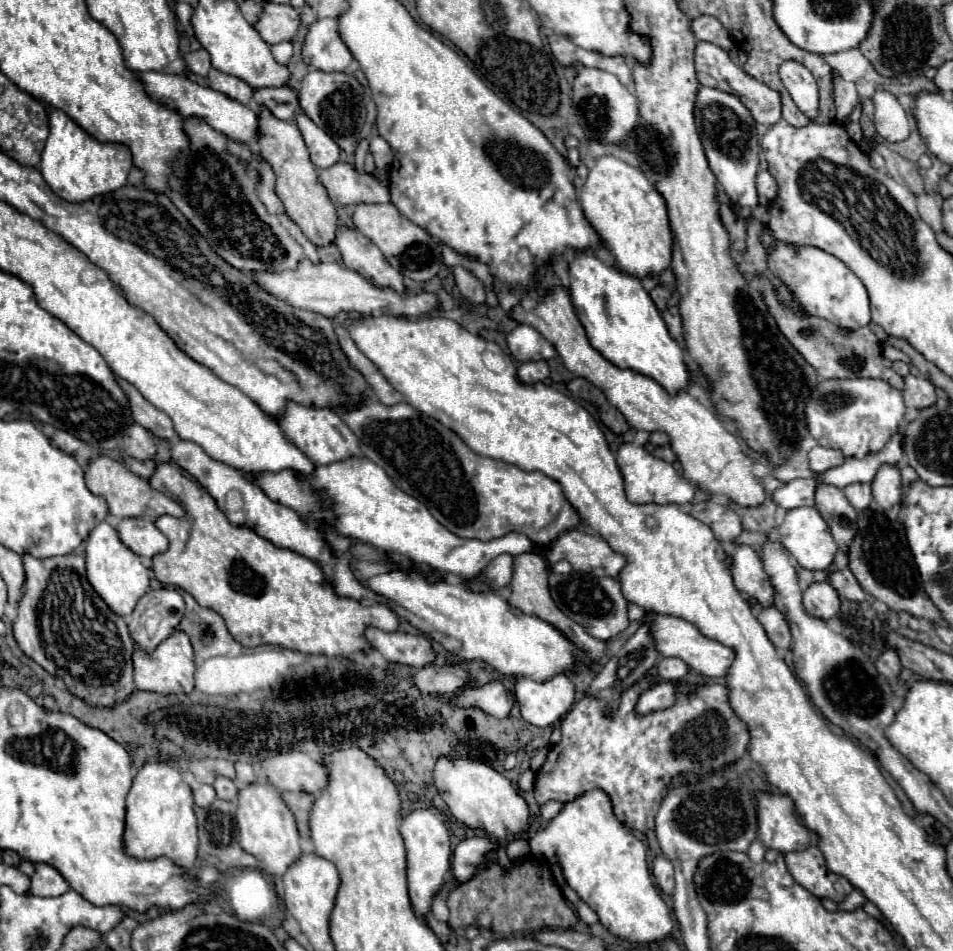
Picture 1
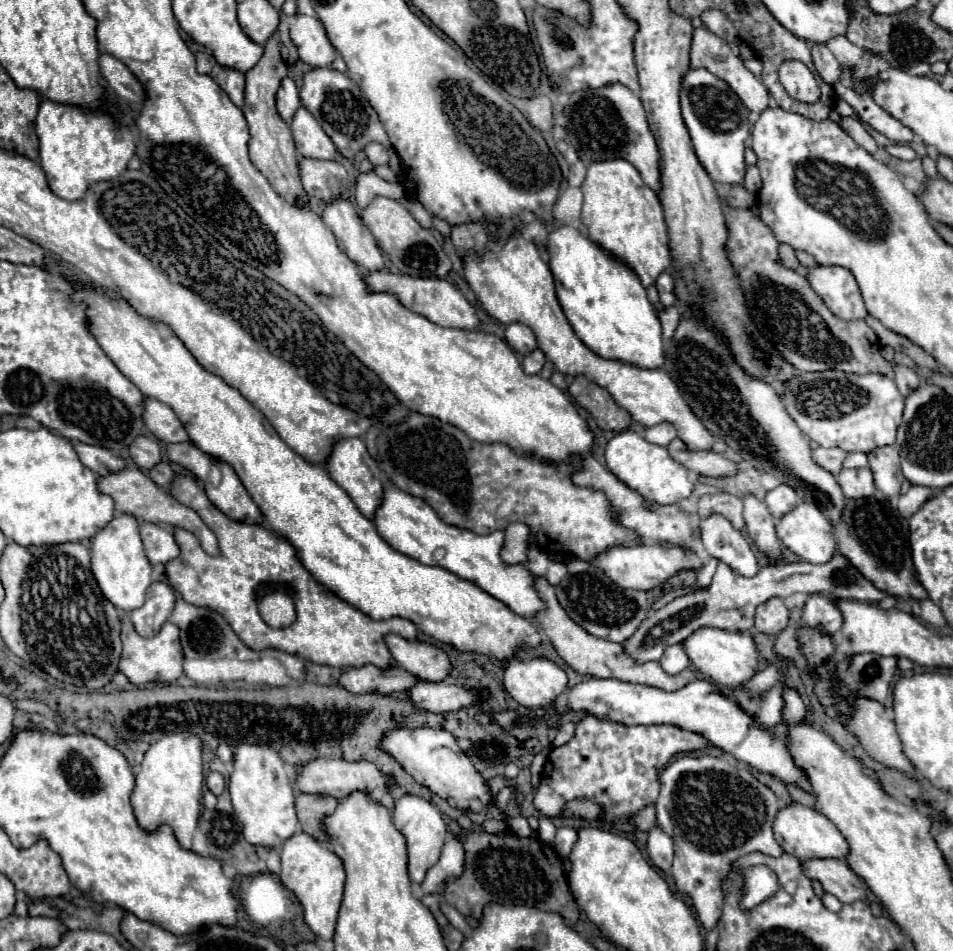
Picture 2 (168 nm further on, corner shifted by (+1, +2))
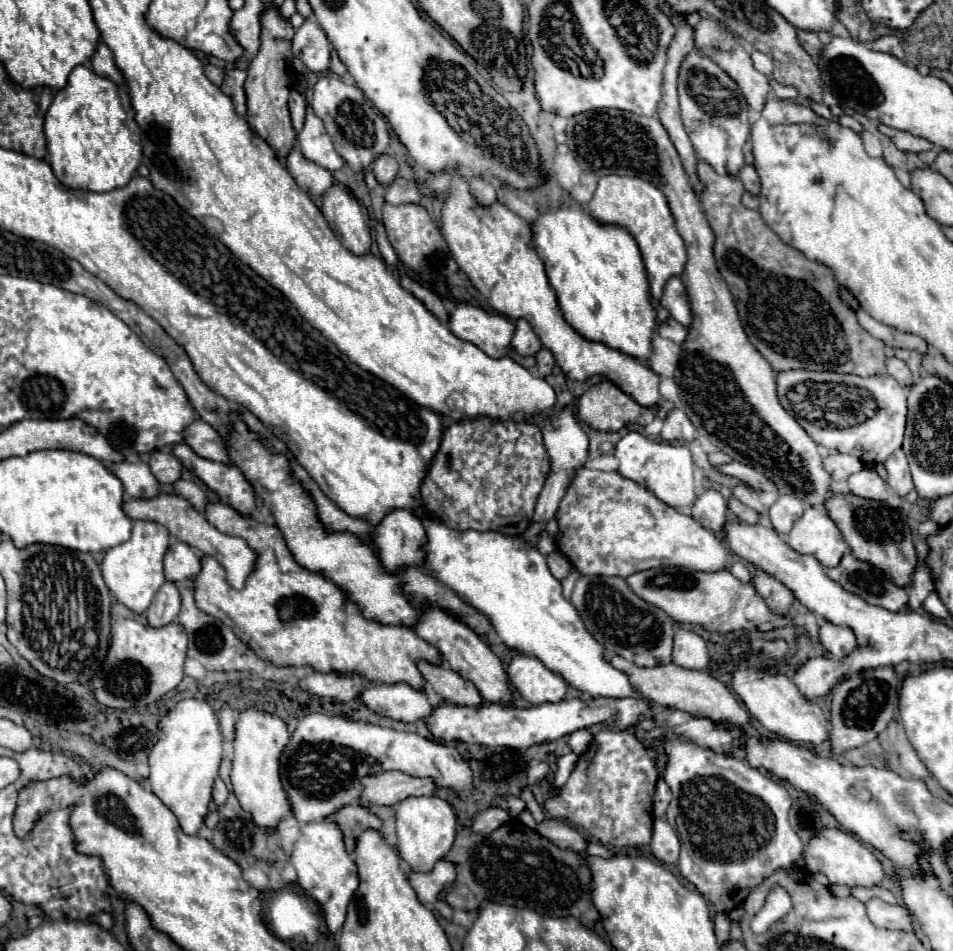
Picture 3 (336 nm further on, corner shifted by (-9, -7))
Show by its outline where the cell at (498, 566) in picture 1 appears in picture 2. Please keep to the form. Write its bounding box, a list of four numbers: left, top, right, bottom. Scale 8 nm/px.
[502,524,528,564]

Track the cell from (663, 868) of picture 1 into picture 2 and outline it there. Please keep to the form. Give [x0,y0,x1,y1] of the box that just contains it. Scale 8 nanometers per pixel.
[646,826,674,872]

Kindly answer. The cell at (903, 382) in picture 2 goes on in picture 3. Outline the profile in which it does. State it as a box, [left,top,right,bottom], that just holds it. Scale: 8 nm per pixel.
[886,357,914,387]

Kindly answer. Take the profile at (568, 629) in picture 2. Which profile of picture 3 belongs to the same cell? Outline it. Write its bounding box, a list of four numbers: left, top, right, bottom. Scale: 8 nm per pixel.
[608,653,762,749]

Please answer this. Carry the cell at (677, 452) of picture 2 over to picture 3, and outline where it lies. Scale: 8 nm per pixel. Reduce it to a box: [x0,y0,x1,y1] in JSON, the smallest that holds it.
[718,461,778,491]

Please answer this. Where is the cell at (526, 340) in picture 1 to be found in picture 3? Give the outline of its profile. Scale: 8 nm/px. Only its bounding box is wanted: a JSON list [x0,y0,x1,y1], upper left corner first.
[512,319,542,355]

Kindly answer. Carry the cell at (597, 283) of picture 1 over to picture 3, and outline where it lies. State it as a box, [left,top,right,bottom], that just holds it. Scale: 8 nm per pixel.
[530,203,656,359]

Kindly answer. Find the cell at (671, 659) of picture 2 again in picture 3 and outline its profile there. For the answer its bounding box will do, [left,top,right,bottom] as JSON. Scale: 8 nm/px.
[674,629,710,669]

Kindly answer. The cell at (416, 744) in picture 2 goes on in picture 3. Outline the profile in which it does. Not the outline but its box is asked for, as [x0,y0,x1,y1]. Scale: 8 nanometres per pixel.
[280,713,472,823]

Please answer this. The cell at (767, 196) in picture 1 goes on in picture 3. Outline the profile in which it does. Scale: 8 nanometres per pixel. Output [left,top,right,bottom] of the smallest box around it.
[738,165,760,195]

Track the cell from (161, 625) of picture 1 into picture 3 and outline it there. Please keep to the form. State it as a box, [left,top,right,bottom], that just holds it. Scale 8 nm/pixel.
[146,583,180,627]

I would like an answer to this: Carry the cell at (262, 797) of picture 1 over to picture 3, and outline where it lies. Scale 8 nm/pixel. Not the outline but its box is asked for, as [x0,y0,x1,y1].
[230,707,292,829]

